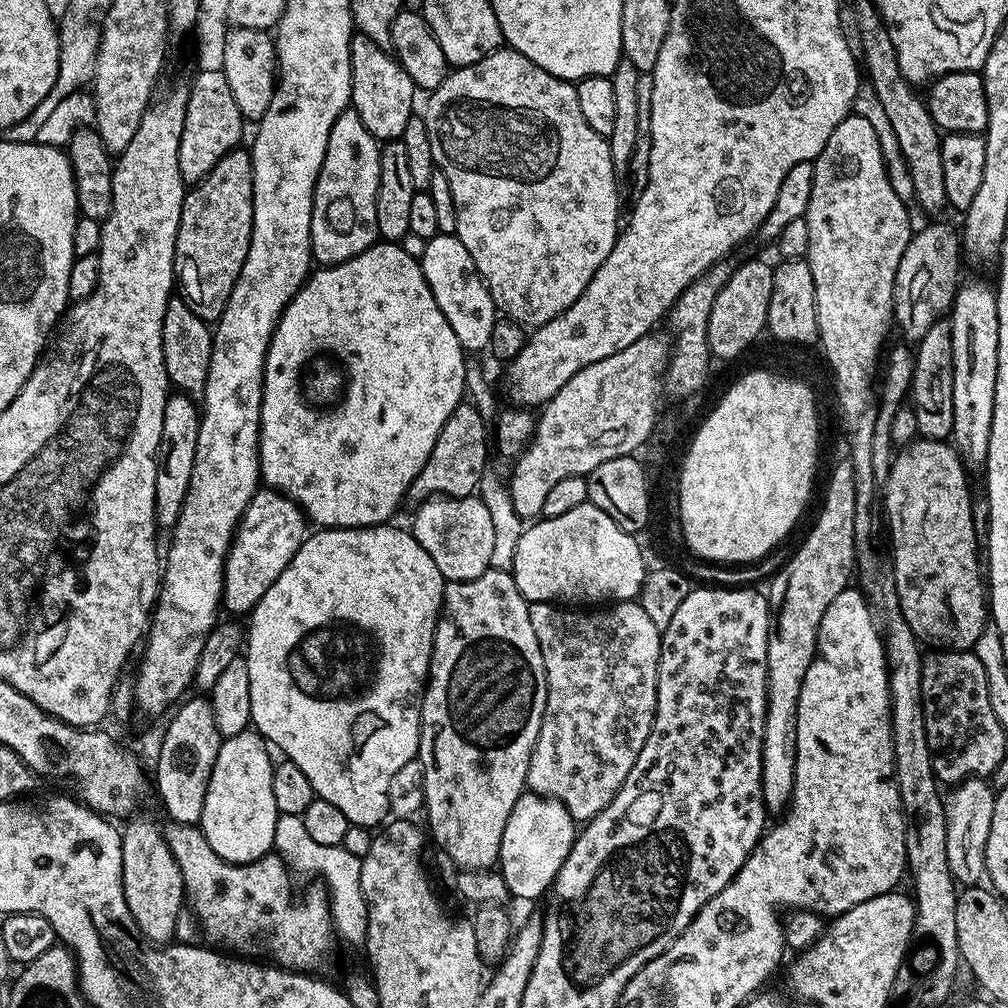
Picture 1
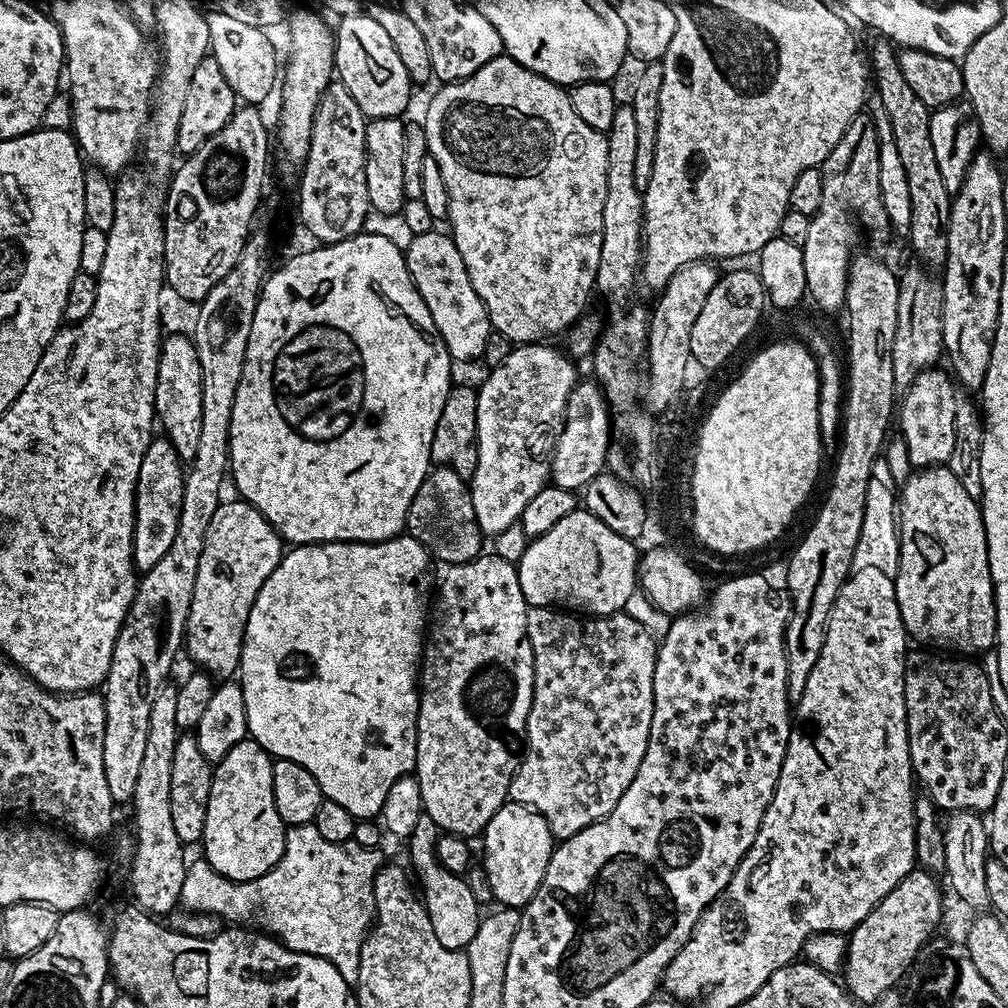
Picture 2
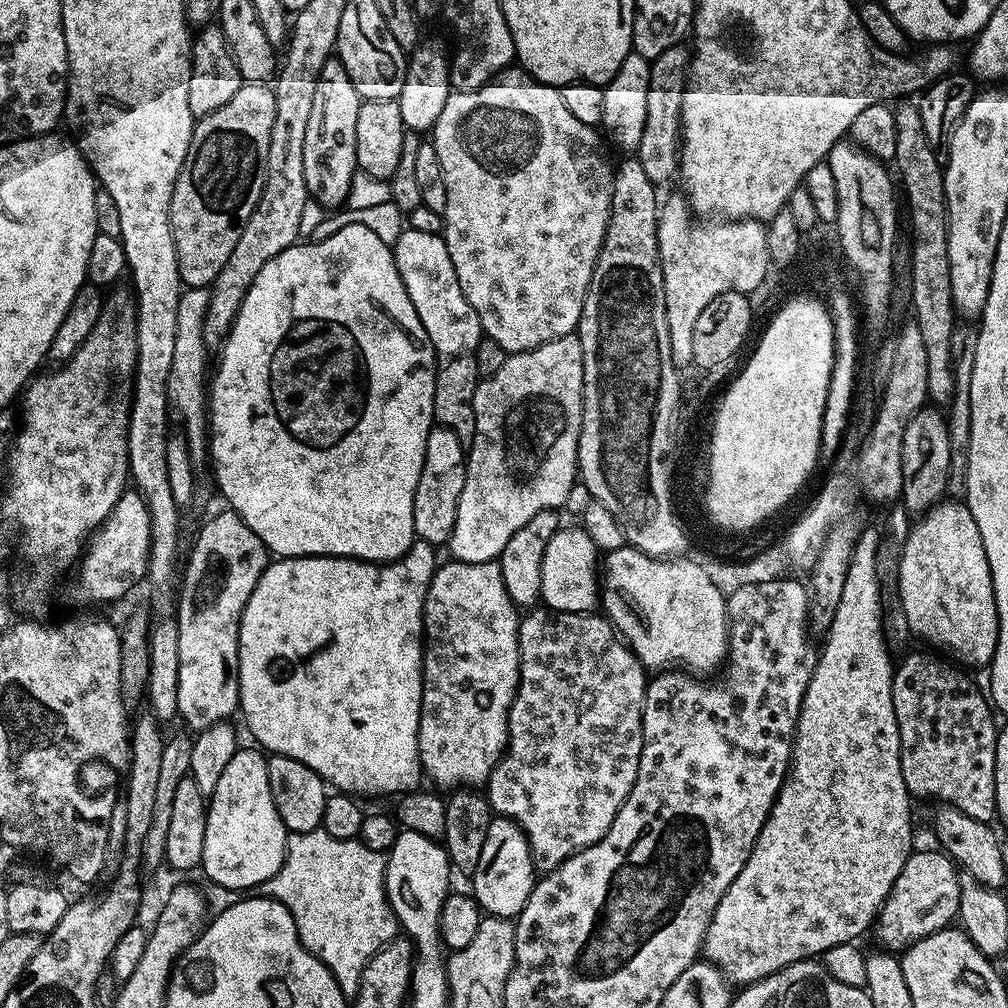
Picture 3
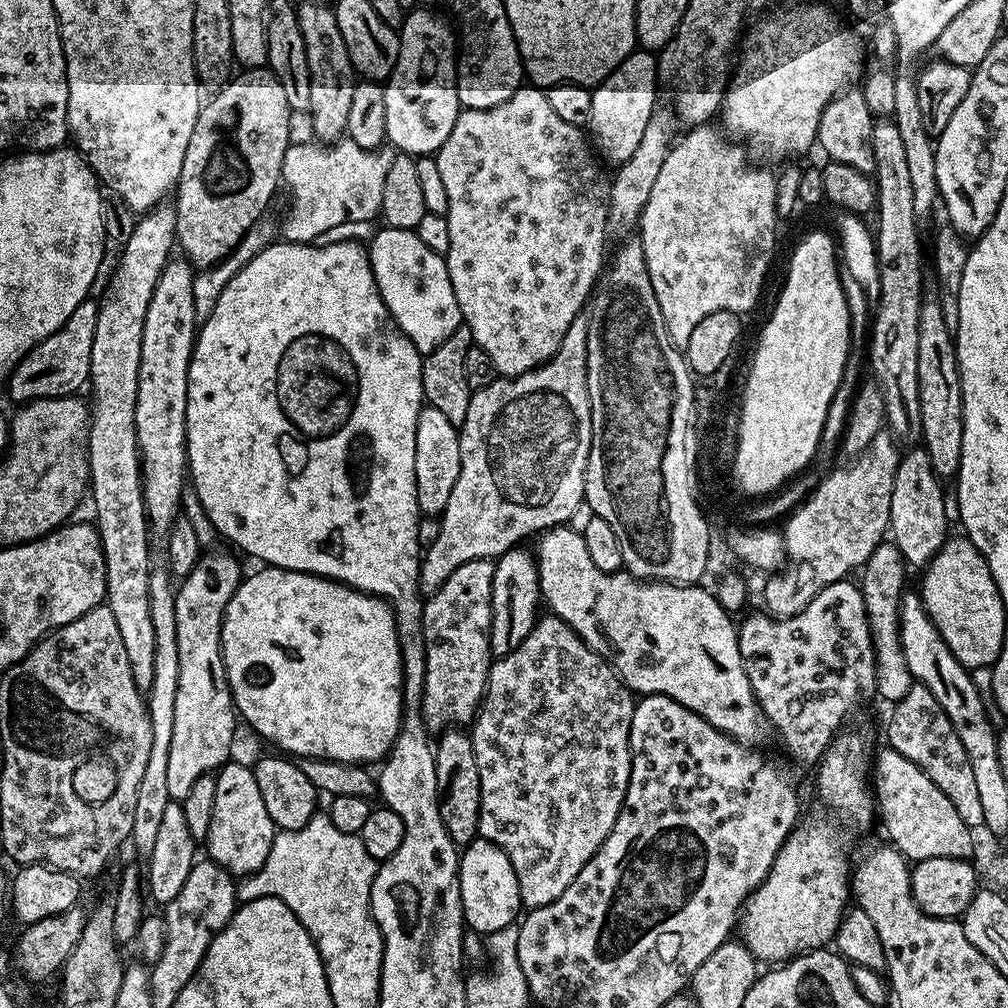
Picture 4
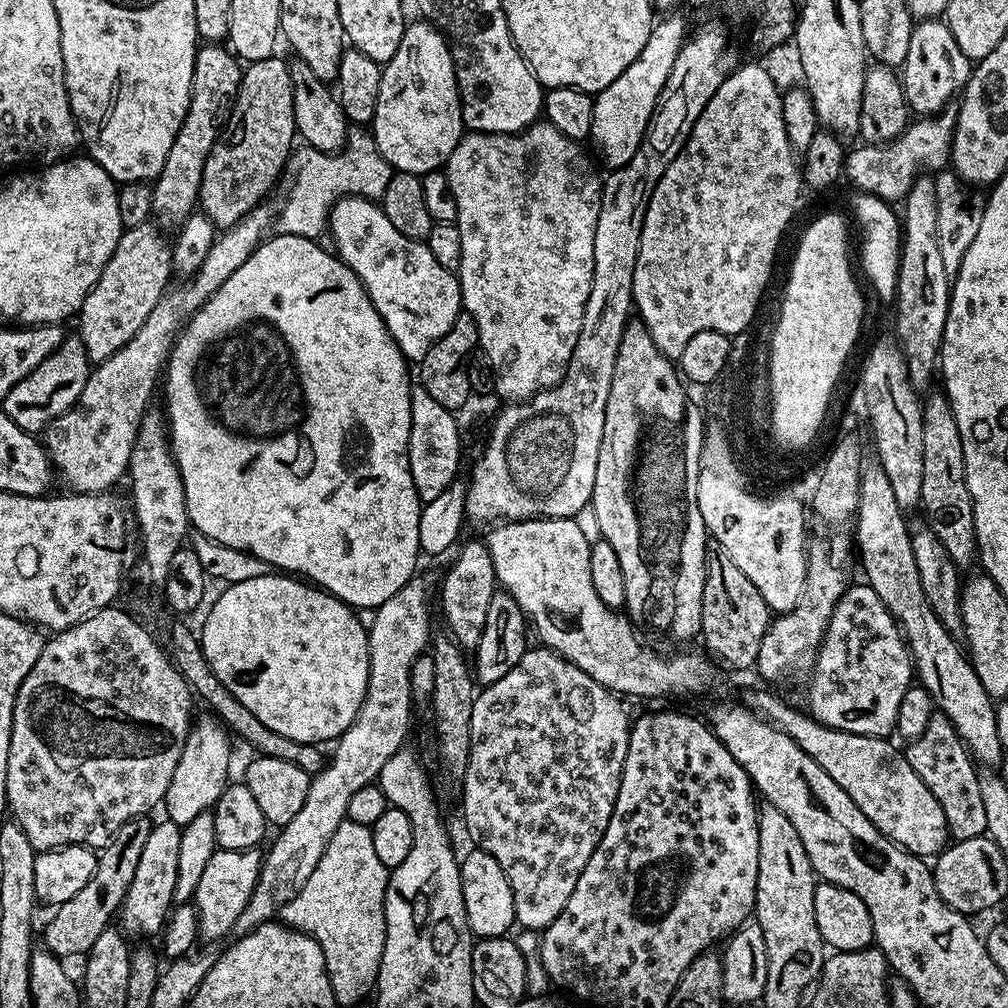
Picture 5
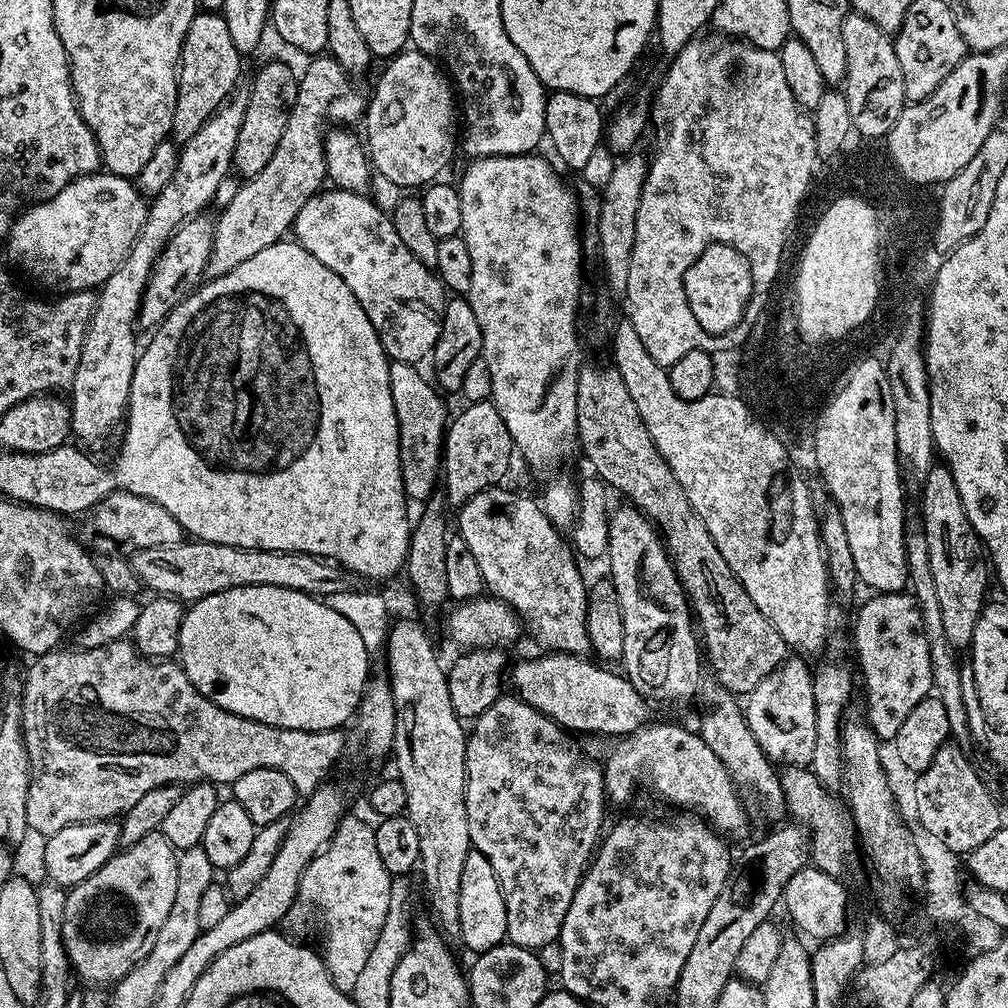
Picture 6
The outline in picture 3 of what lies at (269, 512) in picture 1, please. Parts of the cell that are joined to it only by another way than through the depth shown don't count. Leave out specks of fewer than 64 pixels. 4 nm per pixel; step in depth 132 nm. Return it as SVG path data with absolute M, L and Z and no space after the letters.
M223 511L201 526L178 584L178 716L192 727L193 733L225 723L232 715L237 715L240 706L240 619L246 602L250 602L250 594L254 594L254 586L258 586L258 578L270 563L270 553L262 538L242 522L238 513Z

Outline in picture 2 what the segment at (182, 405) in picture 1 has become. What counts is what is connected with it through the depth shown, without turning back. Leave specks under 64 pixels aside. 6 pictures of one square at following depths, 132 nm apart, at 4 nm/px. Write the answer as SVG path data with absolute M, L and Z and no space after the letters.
M153 438L150 446L146 446L146 454L142 454L142 466L138 470L138 482L136 483L136 525L132 539L132 561L136 563L137 573L149 572L174 543L174 534L178 534L178 514L182 514L185 471L185 465L168 439Z

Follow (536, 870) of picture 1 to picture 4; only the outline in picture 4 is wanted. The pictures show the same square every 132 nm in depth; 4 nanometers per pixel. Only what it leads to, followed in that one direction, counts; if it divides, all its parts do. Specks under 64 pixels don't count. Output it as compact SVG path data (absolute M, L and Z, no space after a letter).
M472 841L459 853L460 857L460 897L464 907L464 922L471 931L487 934L510 926L517 919L516 911L522 905L518 894L518 874L510 866L510 858L494 842Z

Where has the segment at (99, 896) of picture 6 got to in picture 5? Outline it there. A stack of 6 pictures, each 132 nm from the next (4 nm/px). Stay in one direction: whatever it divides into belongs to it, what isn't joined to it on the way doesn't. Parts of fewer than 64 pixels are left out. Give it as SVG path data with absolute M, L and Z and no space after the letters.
M167 818L153 823L150 838L146 838L146 846L142 849L142 858L138 861L138 870L134 870L134 882L130 882L130 890L126 894L123 905L118 912L118 920L124 923L123 931L129 937L148 936L151 932L158 933L165 927L166 921L170 916L170 909L174 901L174 882L178 878L178 842L180 841L181 825L175 824Z

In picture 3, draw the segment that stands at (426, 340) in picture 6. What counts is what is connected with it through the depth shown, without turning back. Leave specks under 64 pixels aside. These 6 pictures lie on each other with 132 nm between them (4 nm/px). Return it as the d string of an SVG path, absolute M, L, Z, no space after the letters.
M405 227L403 231L396 244L394 240L392 253L402 286L406 286L406 294L410 294L414 310L418 310L418 318L430 342L444 358L475 353L478 342L484 336L484 328L480 325L478 314L474 314L474 306L466 302L462 286L458 286L458 274L454 274L454 262L450 262L450 250L446 250L443 235L422 234L422 230L410 227Z

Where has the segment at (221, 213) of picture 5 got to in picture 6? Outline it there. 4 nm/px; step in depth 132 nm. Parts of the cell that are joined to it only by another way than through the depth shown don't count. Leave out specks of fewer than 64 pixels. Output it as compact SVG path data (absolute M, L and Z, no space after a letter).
M272 60L264 64L256 72L252 88L248 92L246 118L242 118L242 130L238 130L238 146L234 146L232 159L235 171L241 177L256 176L270 162L274 150L278 150L278 141L282 139L282 130L286 130L286 122L296 97L297 73L292 73L288 64L280 60Z

